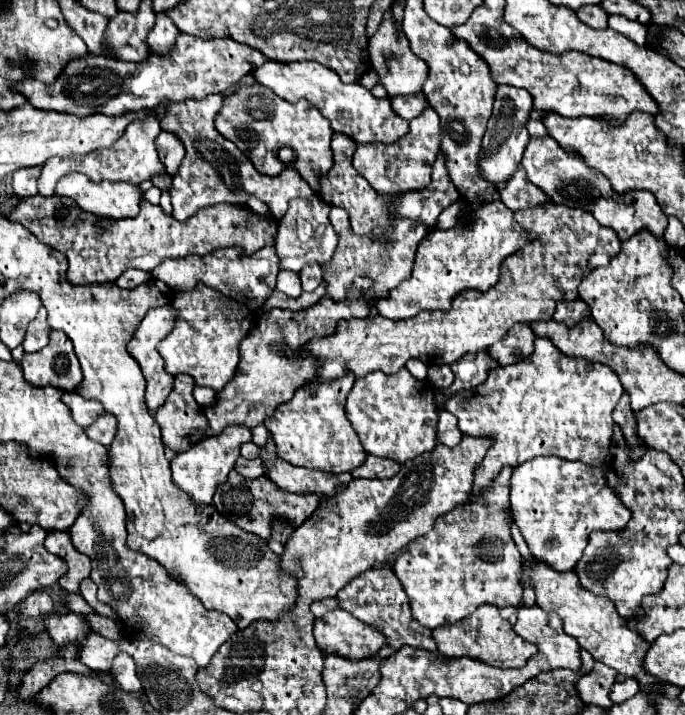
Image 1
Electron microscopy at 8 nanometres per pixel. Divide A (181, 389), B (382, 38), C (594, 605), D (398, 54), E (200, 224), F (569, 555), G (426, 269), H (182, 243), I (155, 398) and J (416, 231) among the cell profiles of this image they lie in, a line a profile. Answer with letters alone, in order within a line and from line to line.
A
B D
C
E H
F
G
I
J

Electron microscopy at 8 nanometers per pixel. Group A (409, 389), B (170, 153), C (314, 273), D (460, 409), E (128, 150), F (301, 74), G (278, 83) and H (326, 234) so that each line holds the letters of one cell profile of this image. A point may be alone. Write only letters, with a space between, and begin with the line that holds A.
A
B
C
D
E
F G
H

